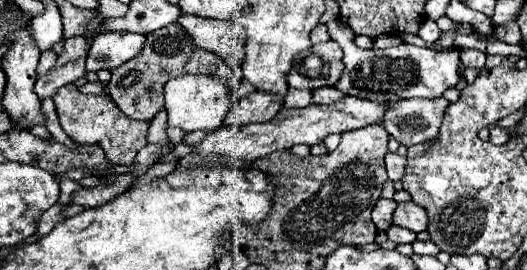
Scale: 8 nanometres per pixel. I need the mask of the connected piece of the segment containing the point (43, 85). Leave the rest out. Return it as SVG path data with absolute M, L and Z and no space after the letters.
M85 60L67 62L65 66L51 68L45 76L41 76L37 80L37 84L35 84L35 92L37 92L37 96L41 100L43 98L51 98L61 86L65 86L69 82L75 82L81 76L85 76Z

